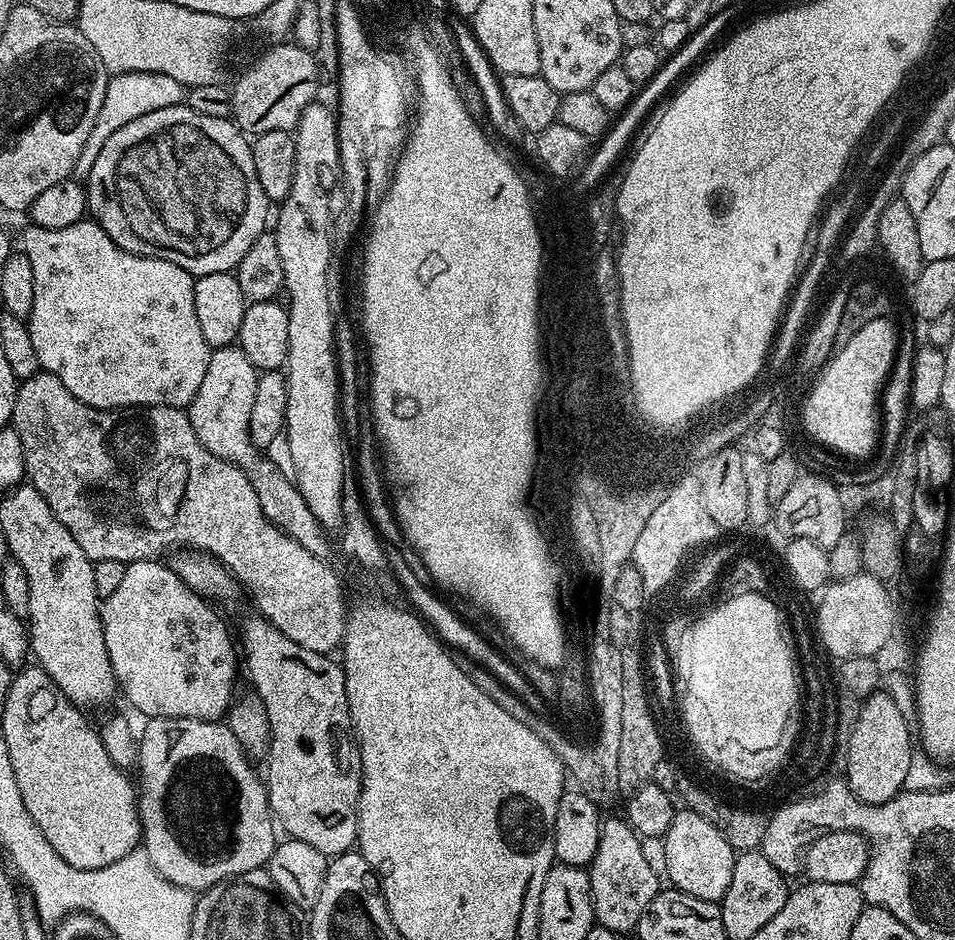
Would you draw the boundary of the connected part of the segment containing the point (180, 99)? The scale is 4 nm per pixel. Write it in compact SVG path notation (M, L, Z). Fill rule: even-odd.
M115 73L106 86L106 102L102 102L102 110L98 110L98 122L94 122L94 130L90 130L90 138L86 138L86 146L82 150L82 154L78 154L77 169L92 168L94 158L98 158L98 150L102 150L102 146L106 146L106 138L110 138L110 134L114 134L114 130L122 130L122 126L126 126L126 122L134 122L134 118L142 118L142 114L150 114L150 110L166 110L166 106L183 104L185 100L185 85L174 82L174 78L170 78L170 74Z

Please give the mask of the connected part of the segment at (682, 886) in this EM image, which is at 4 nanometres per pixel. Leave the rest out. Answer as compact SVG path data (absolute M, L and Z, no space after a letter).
M677 810L670 822L670 830L662 837L664 844L664 868L668 871L668 880L677 892L694 894L694 898L719 901L726 894L726 886L730 886L730 874L734 874L734 862L737 853L730 840L724 837L710 821L691 810Z

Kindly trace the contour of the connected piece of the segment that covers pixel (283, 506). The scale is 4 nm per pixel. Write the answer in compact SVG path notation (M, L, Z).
M239 346L215 349L209 355L206 374L198 394L194 394L192 403L186 411L188 421L202 446L210 450L212 456L222 458L230 464L236 464L248 475L258 502L264 507L264 515L275 524L284 535L289 536L298 546L306 550L320 548L320 531L322 526L306 506L302 494L293 483L283 476L268 460L259 456L257 445L250 438L250 410L254 410L258 369L252 365L250 358Z

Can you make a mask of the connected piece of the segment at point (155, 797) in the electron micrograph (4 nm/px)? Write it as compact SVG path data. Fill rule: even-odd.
M162 716L147 721L144 733L138 736L138 769L140 768L140 784L138 780L138 807L140 809L140 831L142 833L142 851L147 854L148 860L162 874L162 878L169 880L174 886L187 888L193 894L203 893L215 884L234 878L243 872L255 868L264 868L270 854L278 843L277 829L274 827L272 809L268 806L268 790L265 781L255 772L253 761L238 746L238 738L228 729L227 723L220 720L200 720L199 718L170 718Z

